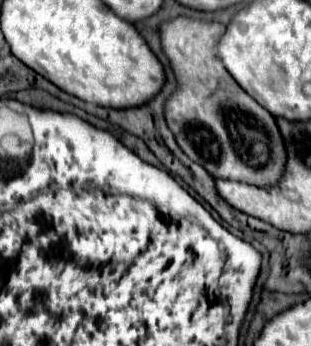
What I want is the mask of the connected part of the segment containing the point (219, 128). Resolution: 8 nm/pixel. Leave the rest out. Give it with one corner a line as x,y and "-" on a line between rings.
174,17
160,23
158,35
162,51
176,75
176,91
166,99
164,115
180,149
206,167
214,177
238,179
244,183
274,183
282,175
286,153
274,117
258,105
214,55
214,43
224,25
192,17

